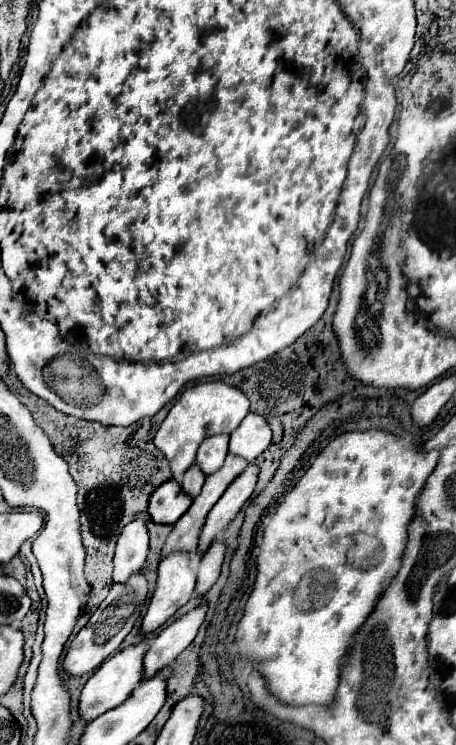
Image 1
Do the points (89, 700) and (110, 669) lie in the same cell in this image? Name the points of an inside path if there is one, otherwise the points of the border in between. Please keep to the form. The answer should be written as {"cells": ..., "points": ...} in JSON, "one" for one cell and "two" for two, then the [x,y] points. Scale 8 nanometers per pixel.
{"cells":"one","points":[[99,685]]}

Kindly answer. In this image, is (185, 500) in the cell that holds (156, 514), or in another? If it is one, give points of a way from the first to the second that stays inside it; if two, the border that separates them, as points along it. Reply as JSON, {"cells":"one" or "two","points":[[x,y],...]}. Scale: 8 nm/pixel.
{"cells":"one","points":[[171,508]]}

